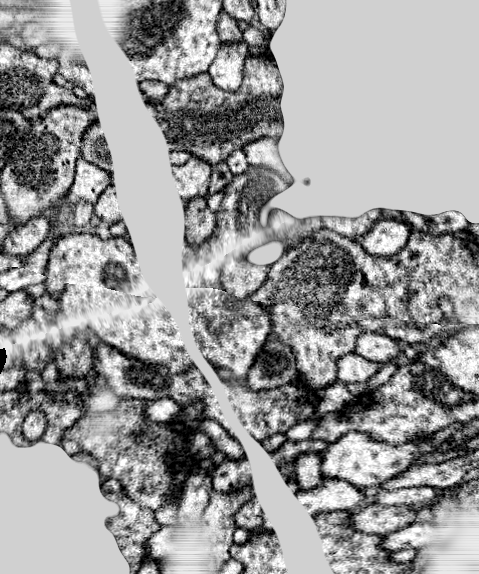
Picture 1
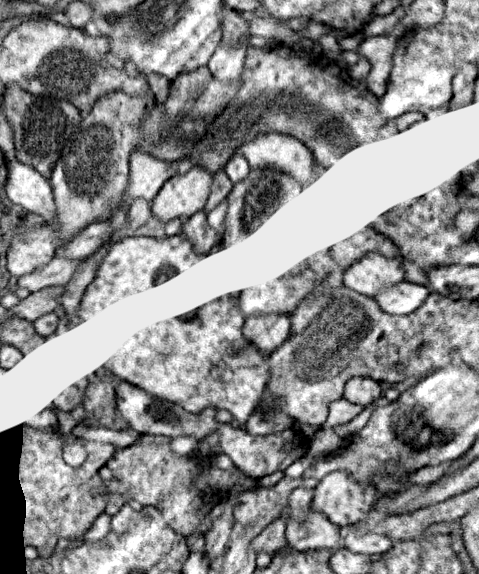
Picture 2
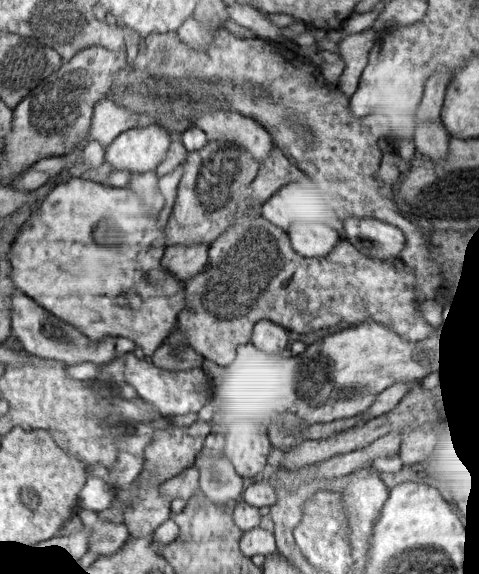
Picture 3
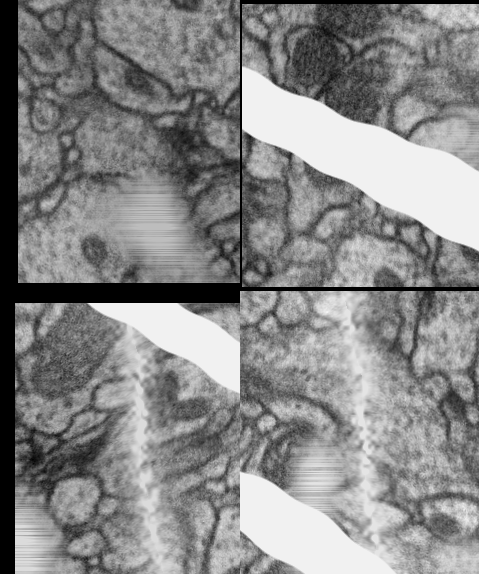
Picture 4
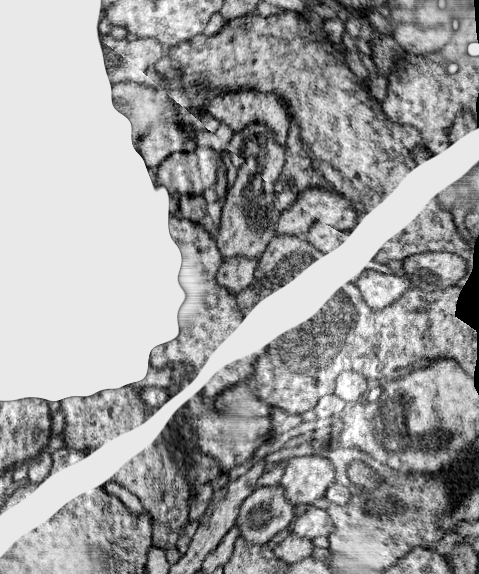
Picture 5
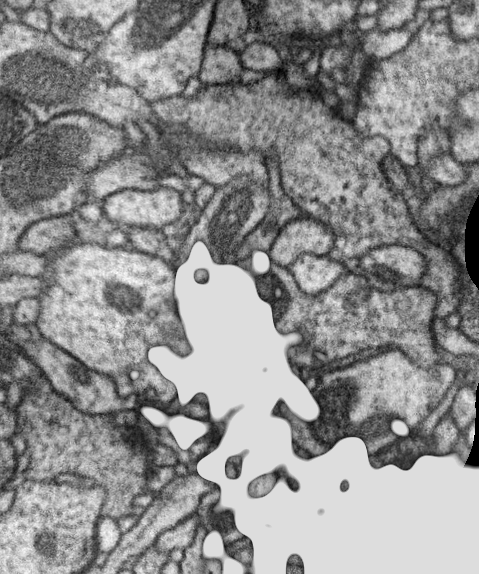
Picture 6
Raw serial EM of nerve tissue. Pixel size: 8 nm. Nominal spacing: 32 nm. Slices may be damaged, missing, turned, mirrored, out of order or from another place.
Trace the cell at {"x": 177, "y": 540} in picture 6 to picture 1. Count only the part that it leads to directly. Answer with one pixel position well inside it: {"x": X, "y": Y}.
{"x": 250, "y": 515}

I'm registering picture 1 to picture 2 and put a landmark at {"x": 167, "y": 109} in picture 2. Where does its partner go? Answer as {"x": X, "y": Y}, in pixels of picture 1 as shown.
{"x": 165, "y": 109}

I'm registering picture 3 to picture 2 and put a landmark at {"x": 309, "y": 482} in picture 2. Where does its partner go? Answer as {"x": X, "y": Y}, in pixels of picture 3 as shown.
{"x": 219, "y": 430}

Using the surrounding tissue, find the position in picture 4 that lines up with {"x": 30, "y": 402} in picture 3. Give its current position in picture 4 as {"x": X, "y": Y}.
{"x": 104, "y": 149}

